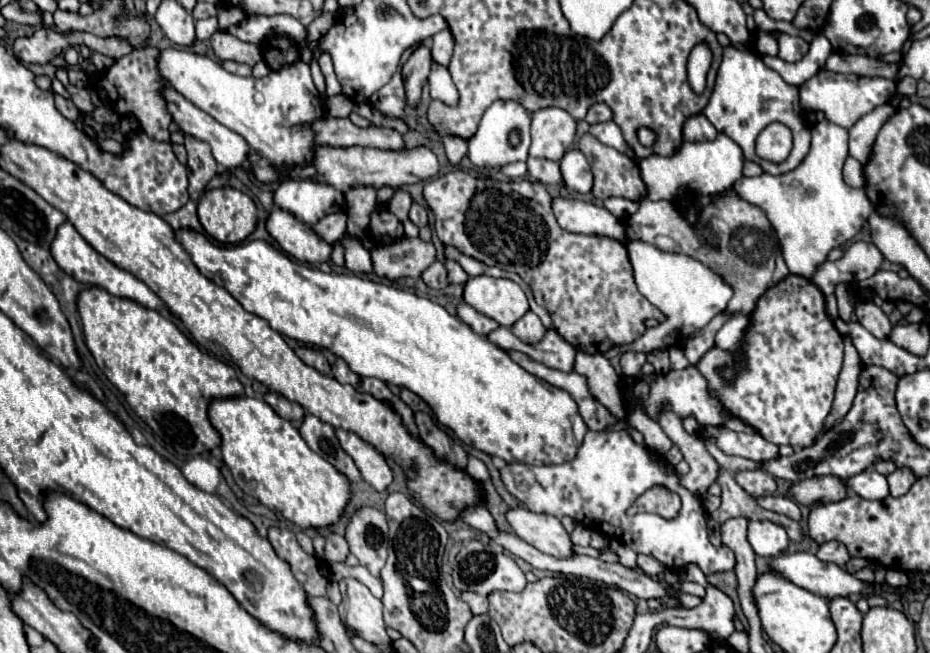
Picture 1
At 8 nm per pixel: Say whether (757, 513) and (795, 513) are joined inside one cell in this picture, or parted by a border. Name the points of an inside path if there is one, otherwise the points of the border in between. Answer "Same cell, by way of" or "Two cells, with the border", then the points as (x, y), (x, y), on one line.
Two cells, with the border (756, 499), (757, 504), (759, 504), (761, 508), (777, 512), (777, 514), (784, 514), (785, 516), (792, 518), (793, 520), (799, 521)

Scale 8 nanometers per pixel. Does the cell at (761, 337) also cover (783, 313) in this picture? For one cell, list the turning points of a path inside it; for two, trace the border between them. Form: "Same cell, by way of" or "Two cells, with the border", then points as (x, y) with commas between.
Same cell, by way of (754, 336), (757, 320)

